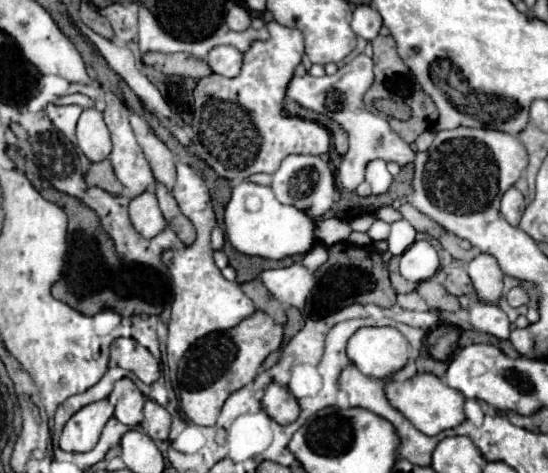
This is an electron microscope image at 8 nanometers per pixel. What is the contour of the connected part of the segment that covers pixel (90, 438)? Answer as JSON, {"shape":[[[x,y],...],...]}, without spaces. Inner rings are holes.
{"shape":[[[99,400],[87,404],[77,414],[69,418],[63,428],[59,446],[65,452],[89,452],[95,448],[103,426],[113,416],[113,406],[109,400]]]}

